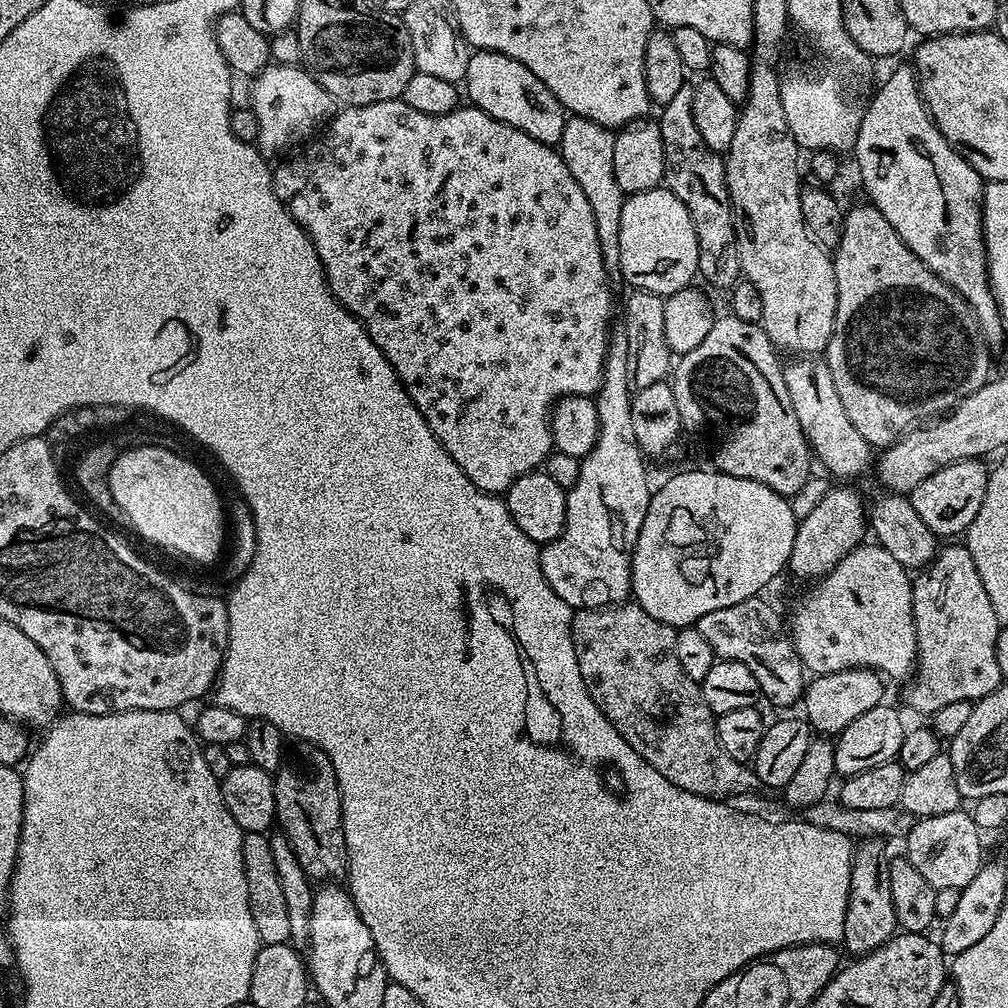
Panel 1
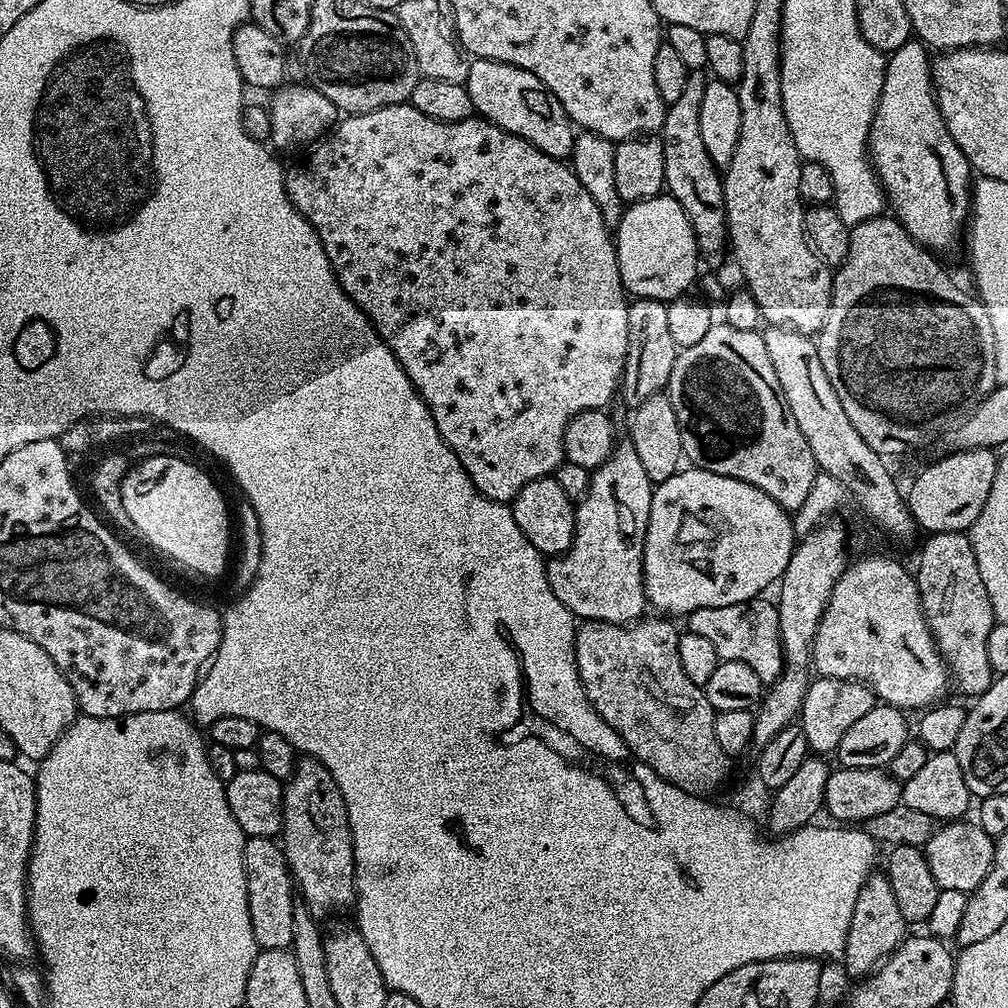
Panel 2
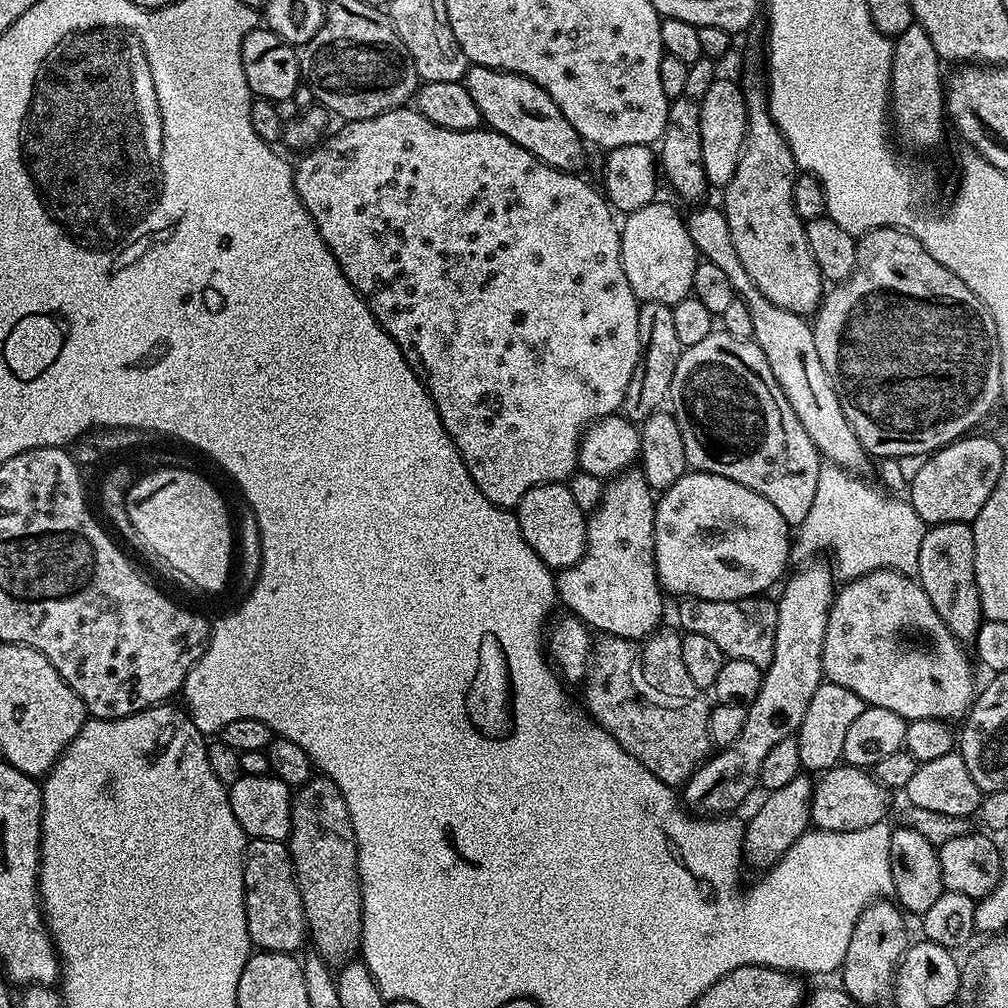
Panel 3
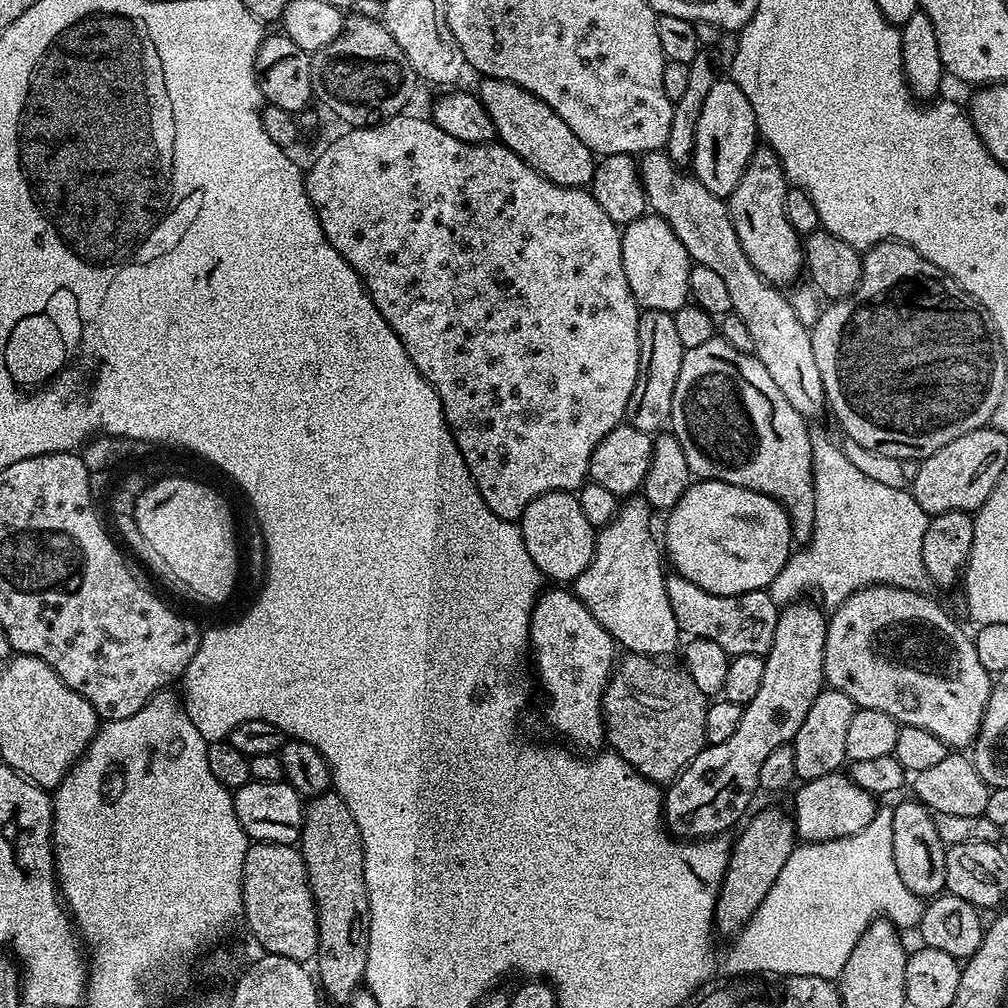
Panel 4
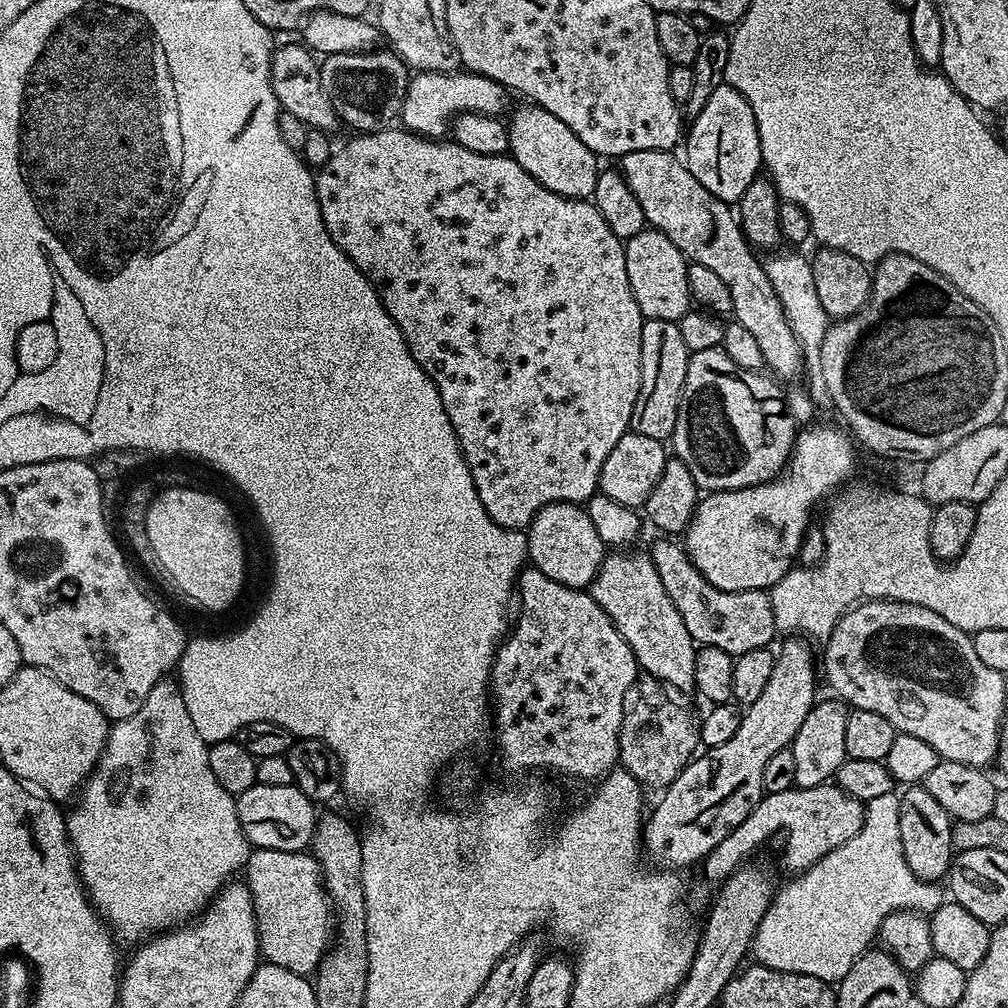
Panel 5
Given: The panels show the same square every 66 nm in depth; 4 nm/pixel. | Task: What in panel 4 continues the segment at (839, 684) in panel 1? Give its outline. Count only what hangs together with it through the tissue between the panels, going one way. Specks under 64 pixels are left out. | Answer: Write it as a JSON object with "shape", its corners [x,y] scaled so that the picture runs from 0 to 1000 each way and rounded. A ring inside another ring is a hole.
{"shape":[[[818,682],[817,686],[812,688],[812,692],[808,692],[808,700],[804,700],[804,705],[800,707],[796,720],[792,720],[792,728],[785,737],[790,768],[795,775],[815,772],[838,761],[839,727],[843,721],[843,712],[847,712],[849,703],[846,694],[826,683]]]}

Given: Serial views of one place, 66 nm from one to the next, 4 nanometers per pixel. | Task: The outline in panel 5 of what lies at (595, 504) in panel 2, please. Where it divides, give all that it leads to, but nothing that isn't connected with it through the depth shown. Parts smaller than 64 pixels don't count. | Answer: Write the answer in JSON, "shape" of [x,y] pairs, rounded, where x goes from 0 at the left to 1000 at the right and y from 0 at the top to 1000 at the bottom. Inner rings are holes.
{"shape":[[[607,546],[600,551],[585,580],[589,597],[605,609],[613,629],[621,633],[629,645],[632,660],[642,670],[676,688],[686,688],[692,640],[685,633],[685,625],[681,625],[677,609],[673,609],[669,597],[665,597],[665,589],[661,589],[661,581],[657,581],[657,573],[653,573],[653,565],[649,565],[646,551],[642,547],[627,547],[631,546]]]}

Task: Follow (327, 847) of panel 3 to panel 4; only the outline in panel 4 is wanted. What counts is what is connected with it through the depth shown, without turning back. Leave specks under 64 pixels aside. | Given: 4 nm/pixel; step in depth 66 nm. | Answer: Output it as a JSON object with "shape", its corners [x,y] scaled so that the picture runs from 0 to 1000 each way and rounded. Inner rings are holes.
{"shape":[[[332,785],[309,791],[302,798],[302,818],[296,840],[313,896],[315,938],[312,949],[312,968],[320,987],[341,998],[358,979],[361,970],[365,953],[367,895],[363,887],[361,844],[355,815],[351,815],[351,808],[343,804],[343,796],[339,796]]]}

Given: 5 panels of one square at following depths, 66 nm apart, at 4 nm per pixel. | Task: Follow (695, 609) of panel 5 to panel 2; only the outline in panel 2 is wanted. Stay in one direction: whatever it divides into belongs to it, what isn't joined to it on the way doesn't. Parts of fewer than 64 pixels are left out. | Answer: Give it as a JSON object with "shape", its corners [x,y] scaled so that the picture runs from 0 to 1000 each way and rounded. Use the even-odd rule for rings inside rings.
{"shape":[[[762,593],[732,597],[728,601],[693,603],[682,608],[682,626],[696,629],[708,641],[715,655],[740,657],[759,681],[766,680],[778,668],[778,646],[774,636],[774,605]]]}

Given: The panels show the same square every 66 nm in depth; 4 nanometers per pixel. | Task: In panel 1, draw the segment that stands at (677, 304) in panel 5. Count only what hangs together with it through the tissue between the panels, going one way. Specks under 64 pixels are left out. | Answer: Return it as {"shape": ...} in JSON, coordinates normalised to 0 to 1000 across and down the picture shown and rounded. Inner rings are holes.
{"shape":[[[662,185],[646,187],[640,190],[629,190],[620,197],[619,203],[617,204],[616,231],[613,235],[613,244],[615,245],[615,272],[618,281],[621,280],[624,282],[622,284],[624,287],[630,288],[636,286],[642,290],[648,290],[649,292],[662,296],[669,293],[673,288],[684,285],[689,279],[687,277],[691,277],[694,265],[692,264],[692,232],[690,231],[690,225],[685,216],[685,208],[681,208],[681,204]]]}

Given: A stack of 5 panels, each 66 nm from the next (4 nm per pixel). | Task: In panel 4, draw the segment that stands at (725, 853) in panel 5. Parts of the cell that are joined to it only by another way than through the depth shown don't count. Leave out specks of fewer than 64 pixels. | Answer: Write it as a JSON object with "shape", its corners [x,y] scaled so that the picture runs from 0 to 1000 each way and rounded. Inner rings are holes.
{"shape":[[[836,765],[824,766],[815,772],[799,774],[793,779],[794,787],[784,801],[784,809],[790,815],[790,828],[798,835],[830,833],[859,823],[871,801],[870,791],[851,780]]]}

